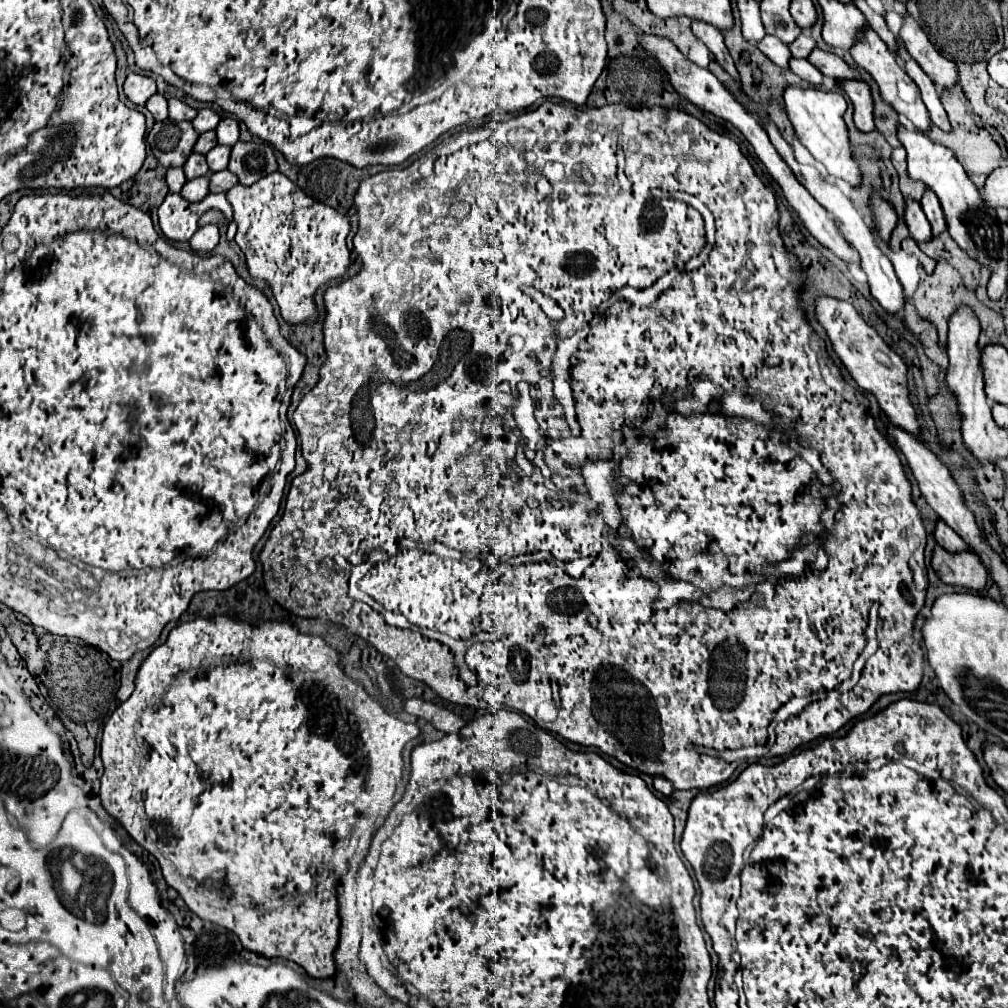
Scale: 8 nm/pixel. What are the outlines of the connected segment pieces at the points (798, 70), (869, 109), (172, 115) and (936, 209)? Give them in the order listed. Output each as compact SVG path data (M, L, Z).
M791 59L791 67L789 67L795 75L799 75L801 79L805 79L807 83L811 83L811 85L815 85L815 87L819 87L821 83L823 83L823 75L821 75L821 71L815 67L815 65L811 65L807 59Z
M843 81L841 85L845 89L845 93L849 95L849 99L853 101L855 107L855 125L859 131L873 131L875 123L873 123L873 97L869 91L867 83L861 81Z
M169 99L169 119L171 121L193 121L197 117L197 111L185 105L179 99Z
M927 189L919 203L921 203L921 207L923 207L923 211L931 223L933 235L943 233L947 229L947 225L945 225L945 217L943 217L943 211L941 211L941 205L939 205L939 199L935 197L935 193L931 189Z

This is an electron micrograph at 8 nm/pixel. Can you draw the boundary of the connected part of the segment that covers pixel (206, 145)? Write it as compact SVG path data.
M207 131L207 133L203 133L201 137L199 137L199 141L195 143L195 153L201 153L201 155L207 155L213 147L217 145L217 135L215 135L215 131Z

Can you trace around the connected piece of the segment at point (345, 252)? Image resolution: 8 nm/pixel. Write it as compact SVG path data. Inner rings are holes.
M279 171L259 179L251 187L231 187L227 199L233 207L233 219L239 225L235 241L247 257L249 273L263 277L271 285L287 323L313 321L317 317L313 293L329 279L341 277L349 267L349 249L345 243L349 219L333 207L307 197Z

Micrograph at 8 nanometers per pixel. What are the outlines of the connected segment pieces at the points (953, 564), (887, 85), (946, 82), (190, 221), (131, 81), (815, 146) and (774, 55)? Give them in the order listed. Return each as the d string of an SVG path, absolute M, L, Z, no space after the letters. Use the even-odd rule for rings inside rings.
M937 545L933 551L931 565L943 583L973 589L973 591L985 589L987 571L981 565L979 557L975 557L975 553L971 551L949 553Z
M865 25L865 27L861 29L861 35L857 37L857 41L855 41L853 47L849 49L849 53L851 53L851 57L855 59L855 63L857 63L861 69L865 69L865 71L869 71L869 73L873 75L873 79L877 81L877 85L879 85L879 89L881 89L881 97L883 97L897 113L905 115L919 131L927 133L931 119L929 119L929 113L927 113L927 109L925 109L925 103L921 101L921 93L919 93L917 85L915 85L915 83L911 81L911 77L905 73L905 69L903 69L901 63L897 61L895 53L889 51L889 47L873 33L873 29L871 29L869 25Z
M903 17L899 37L903 39L909 55L921 65L921 69L933 79L933 83L937 83L939 87L953 87L957 83L955 63L937 53L937 49L929 43L927 35L913 17Z
M169 193L159 207L159 225L171 241L189 241L197 231L199 217L211 209L209 199L191 203L181 195Z
M129 73L125 79L125 85L123 85L123 91L131 103L145 105L147 99L157 93L157 87L155 87L155 81L151 77Z
M789 87L783 91L785 99L785 111L789 115L789 121L795 129L797 141L819 161L825 165L827 173L833 177L839 177L847 181L851 187L861 185L861 171L859 165L853 161L851 153L851 141L847 133L847 125L843 121L843 113L847 109L847 101L839 93L829 93L823 89L801 89L801 87Z
M765 35L763 41L757 43L757 47L759 47L759 51L765 53L765 55L775 63L775 65L779 65L779 67L783 67L783 69L789 67L791 49L789 49L787 43L779 41L779 39L773 37L773 35Z

